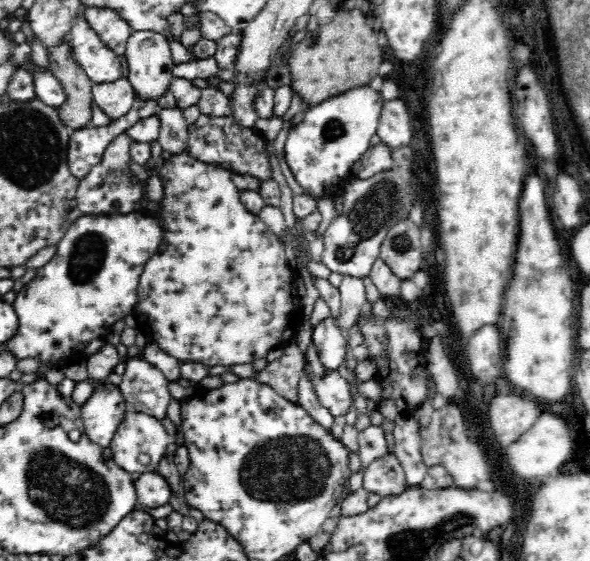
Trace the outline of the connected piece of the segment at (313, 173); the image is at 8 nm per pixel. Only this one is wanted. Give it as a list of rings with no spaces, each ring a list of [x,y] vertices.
[[[361,87],[361,89],[351,89],[351,91],[326,99],[311,106],[304,113],[303,120],[289,130],[285,144],[286,163],[302,188],[316,194],[318,199],[342,194],[342,187],[347,185],[353,177],[351,166],[366,152],[372,135],[376,134],[381,103],[381,97],[377,91],[369,87]]]

